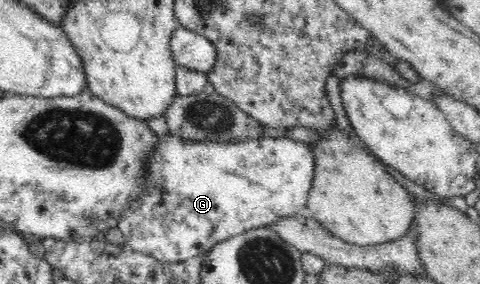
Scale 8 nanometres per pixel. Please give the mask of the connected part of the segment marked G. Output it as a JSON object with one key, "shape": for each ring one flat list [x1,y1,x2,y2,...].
{"shape":[[172,134,160,136,153,154,145,163,145,171,147,171,148,177,146,177,146,185,143,185,143,192,137,197,137,201,125,205,121,213,121,218,118,220,117,227,119,227,123,233,126,243,132,250,148,254,162,262,176,263,186,261,192,257,196,257,196,255,207,253,218,242,228,240,236,234,241,234,249,229,259,228,260,226,268,226,270,223,276,223,276,221,284,219,284,217,298,215,303,207,307,207,309,191,314,183,314,158,308,143,294,141,286,137,272,138,262,136,259,138,248,138,242,141,230,140,220,142,212,140,186,140]]}

